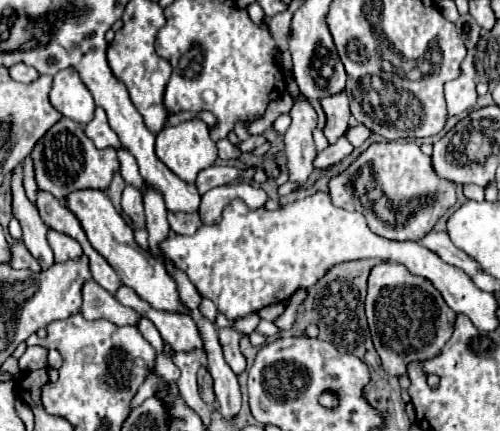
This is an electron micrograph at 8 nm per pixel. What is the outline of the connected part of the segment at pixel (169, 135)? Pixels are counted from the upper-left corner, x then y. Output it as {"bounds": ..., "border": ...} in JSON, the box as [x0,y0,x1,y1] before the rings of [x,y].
{"bounds":[155,120,217,182],"border":[[[191,120],[191,122],[171,126],[171,128],[163,128],[157,134],[157,140],[155,140],[155,152],[157,152],[157,158],[175,176],[179,176],[183,182],[195,182],[199,170],[211,166],[215,162],[215,158],[217,158],[217,146],[209,138],[207,124],[201,122],[201,120]]]}

